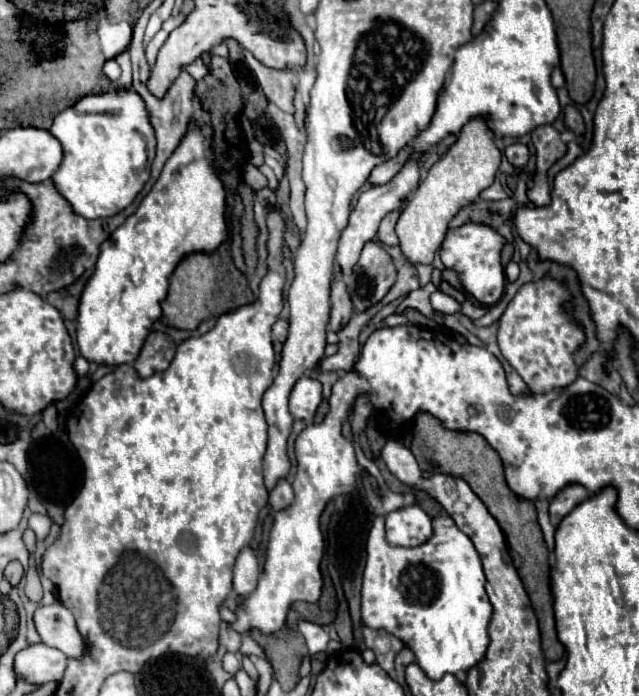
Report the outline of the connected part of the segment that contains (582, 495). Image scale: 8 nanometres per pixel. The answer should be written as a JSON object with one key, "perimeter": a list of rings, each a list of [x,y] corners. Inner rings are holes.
{"perimeter":[[[569,484],[565,486],[561,492],[557,492],[553,498],[551,498],[551,504],[549,504],[549,516],[551,516],[551,524],[557,526],[559,520],[569,514],[581,500],[585,500],[589,496],[587,488],[585,486],[577,486],[577,484]]]}

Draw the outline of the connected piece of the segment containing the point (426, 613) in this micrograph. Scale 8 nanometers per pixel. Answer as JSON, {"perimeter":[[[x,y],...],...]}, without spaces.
{"perimeter":[[[441,510],[441,514],[431,520],[431,524],[433,524],[433,536],[431,536],[427,542],[423,542],[423,544],[415,546],[415,548],[403,548],[403,546],[391,546],[391,544],[387,542],[387,538],[385,538],[385,517],[377,516],[377,518],[375,518],[375,524],[373,524],[373,528],[371,528],[371,532],[369,532],[369,538],[367,538],[367,564],[365,564],[363,588],[361,588],[361,616],[363,616],[363,622],[365,622],[367,626],[371,626],[371,628],[383,628],[383,630],[391,632],[393,636],[401,638],[401,640],[405,642],[405,646],[409,646],[409,648],[415,652],[417,664],[425,670],[425,674],[427,674],[429,678],[433,678],[433,680],[439,680],[443,674],[449,674],[449,672],[451,672],[451,674],[465,672],[465,670],[469,670],[471,666],[475,666],[479,660],[483,660],[485,650],[487,650],[487,644],[489,644],[487,624],[489,624],[489,620],[491,620],[491,604],[489,604],[489,598],[487,598],[487,594],[485,594],[485,574],[483,574],[481,558],[479,558],[479,554],[477,554],[477,550],[475,550],[471,538],[469,538],[467,534],[463,534],[463,532],[457,528],[457,524],[453,522],[453,518],[451,518],[445,510]]]}

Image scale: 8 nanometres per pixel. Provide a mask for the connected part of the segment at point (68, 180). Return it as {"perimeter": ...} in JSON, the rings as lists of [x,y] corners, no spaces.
{"perimeter":[[[131,86],[81,98],[55,116],[51,134],[59,138],[65,152],[53,182],[59,194],[85,218],[115,216],[135,200],[149,180],[157,140],[145,100]]]}

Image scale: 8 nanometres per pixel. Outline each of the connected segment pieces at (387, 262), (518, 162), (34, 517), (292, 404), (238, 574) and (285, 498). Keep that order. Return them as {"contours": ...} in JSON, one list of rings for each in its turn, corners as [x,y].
{"contours":[[[[369,240],[357,264],[353,266],[353,274],[347,278],[347,288],[357,310],[367,310],[377,304],[387,290],[397,280],[397,268],[393,258],[385,252],[383,244],[377,240]]],[[[515,142],[515,144],[509,144],[505,148],[505,156],[515,168],[525,168],[525,164],[529,160],[529,148],[521,142]]],[[[31,514],[31,516],[29,516],[29,528],[37,534],[39,540],[43,540],[43,538],[47,536],[49,524],[51,524],[49,516],[43,516],[43,514]]],[[[301,376],[297,384],[293,386],[293,392],[289,396],[289,410],[295,418],[303,418],[307,422],[313,422],[315,410],[321,404],[321,382],[309,376]]],[[[245,546],[239,552],[237,562],[233,566],[233,590],[241,596],[249,596],[257,588],[259,574],[261,574],[261,568],[259,568],[255,550],[251,546]]],[[[285,478],[277,480],[277,484],[269,492],[269,504],[273,506],[273,510],[283,510],[291,502],[293,502],[293,488],[291,488],[291,484]]]]}

